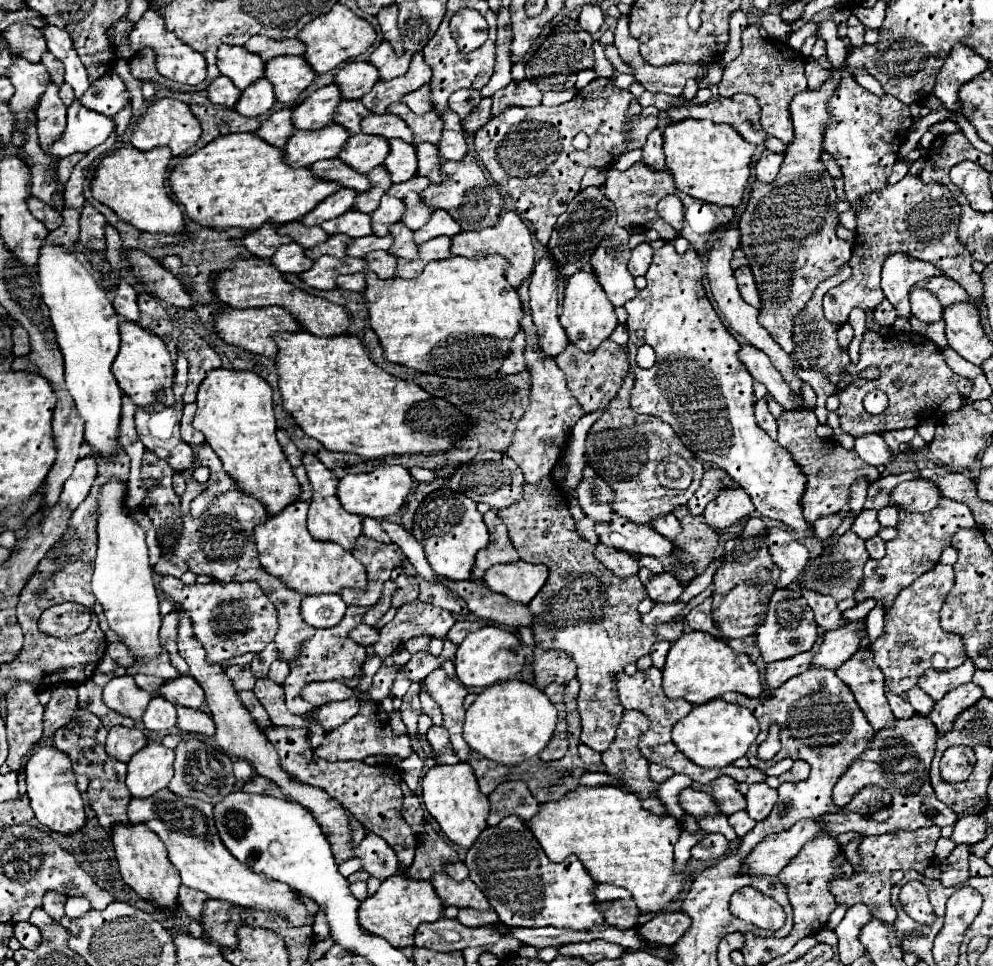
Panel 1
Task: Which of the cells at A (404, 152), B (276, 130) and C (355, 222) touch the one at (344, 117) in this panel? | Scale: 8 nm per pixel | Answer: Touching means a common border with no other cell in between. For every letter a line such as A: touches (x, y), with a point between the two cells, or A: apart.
A: apart
B: apart
C: apart

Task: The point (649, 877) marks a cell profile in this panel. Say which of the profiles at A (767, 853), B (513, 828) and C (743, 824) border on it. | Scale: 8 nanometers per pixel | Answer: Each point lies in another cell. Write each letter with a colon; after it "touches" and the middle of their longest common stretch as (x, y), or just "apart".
A: apart
B: touches (564, 859)
C: apart

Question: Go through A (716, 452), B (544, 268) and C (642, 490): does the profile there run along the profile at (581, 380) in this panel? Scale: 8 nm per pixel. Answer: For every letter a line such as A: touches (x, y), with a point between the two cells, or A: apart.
A: touches (628, 358)
B: touches (562, 351)
C: touches (617, 392)

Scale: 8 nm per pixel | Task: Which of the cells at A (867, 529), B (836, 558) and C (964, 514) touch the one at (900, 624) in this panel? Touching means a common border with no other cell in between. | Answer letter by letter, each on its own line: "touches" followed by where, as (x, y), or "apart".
A: apart
B: apart
C: touches (912, 583)

